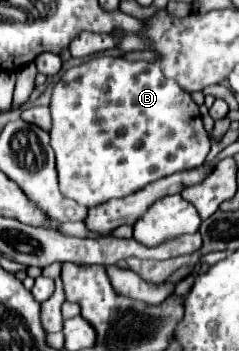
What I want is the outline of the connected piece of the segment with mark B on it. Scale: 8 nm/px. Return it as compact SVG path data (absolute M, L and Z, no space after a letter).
M96 55L90 57L86 61L82 61L76 67L70 67L68 71L64 71L64 75L60 77L60 81L54 85L52 89L52 103L50 103L50 111L52 111L52 129L50 129L50 145L56 153L56 171L58 171L58 181L60 181L60 191L68 197L74 199L76 203L84 205L84 207L98 207L110 199L120 199L126 197L142 187L146 187L148 183L178 173L178 171L186 171L186 169L194 169L200 167L206 161L206 155L210 151L210 137L202 125L200 119L200 111L198 105L194 103L194 99L174 81L164 77L160 63L150 63L150 61L132 61L126 57L108 57L108 55Z

